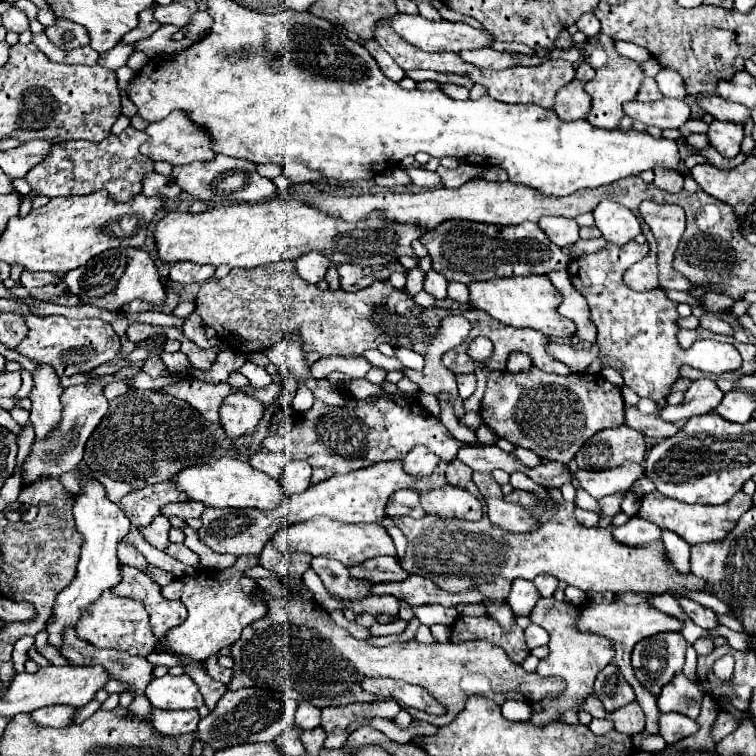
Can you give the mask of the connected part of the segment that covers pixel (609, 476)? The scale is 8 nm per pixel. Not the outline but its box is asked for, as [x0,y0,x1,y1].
[578,462,644,498]

